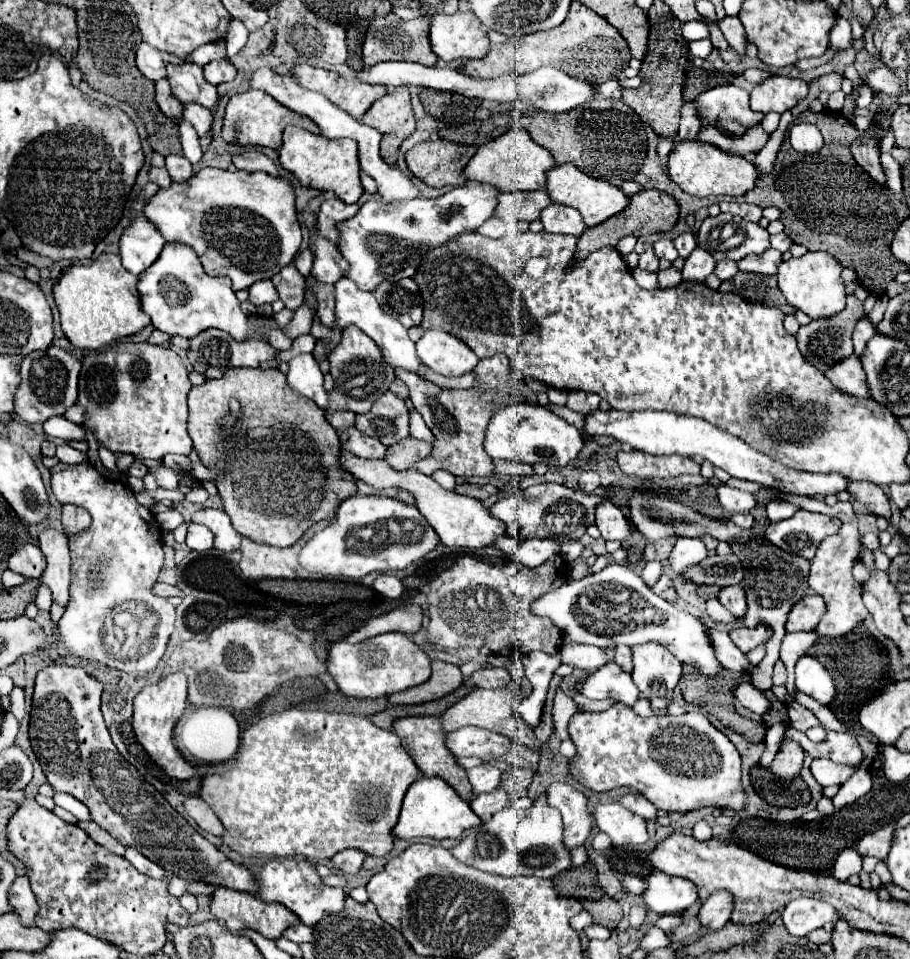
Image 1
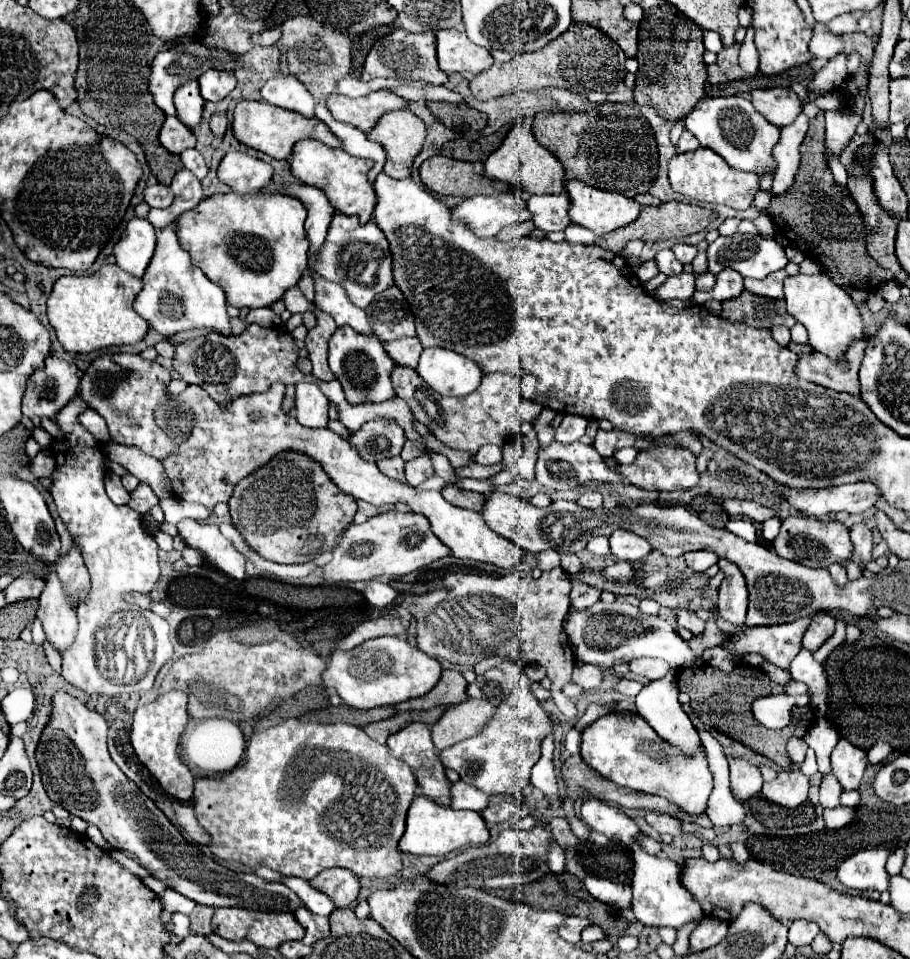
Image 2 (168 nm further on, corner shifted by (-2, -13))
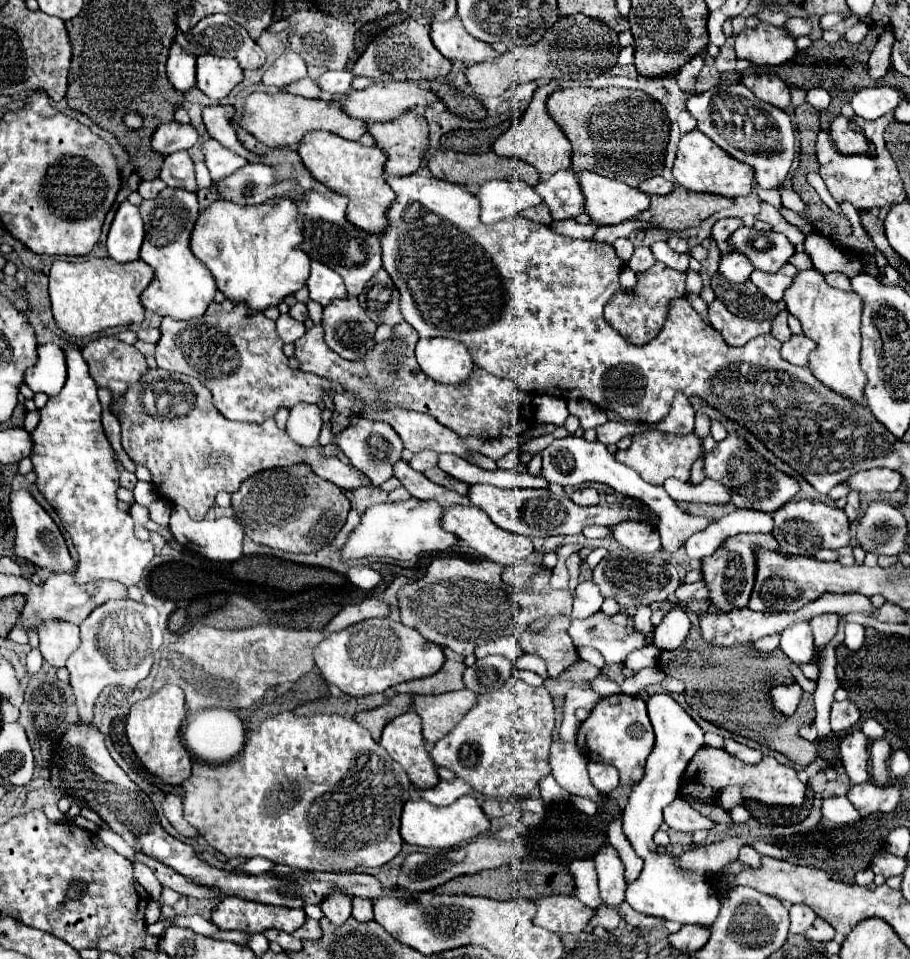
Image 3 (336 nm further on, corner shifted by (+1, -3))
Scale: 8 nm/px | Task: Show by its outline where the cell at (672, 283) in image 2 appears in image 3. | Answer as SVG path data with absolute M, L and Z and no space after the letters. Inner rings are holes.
M656 262L646 272L638 274L638 284L634 286L634 296L616 294L610 298L610 302L604 308L604 316L608 324L618 330L628 342L632 344L646 344L650 342L662 328L666 320L666 304L672 298L680 298L686 292L686 274L668 268L662 262Z

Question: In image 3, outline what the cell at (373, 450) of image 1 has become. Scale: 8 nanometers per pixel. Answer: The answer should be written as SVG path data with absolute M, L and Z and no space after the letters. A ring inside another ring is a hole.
M398 460L394 464L394 478L398 478L404 484L404 488L418 500L436 500L440 506L470 504L468 496L458 496L456 492L430 482L424 474L418 474L416 470L412 470L404 460Z

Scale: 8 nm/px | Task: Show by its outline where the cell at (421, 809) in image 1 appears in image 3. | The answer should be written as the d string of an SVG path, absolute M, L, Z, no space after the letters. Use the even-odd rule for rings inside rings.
M462 796L446 808L428 804L424 800L408 800L402 810L400 836L406 844L428 846L428 848L454 848L466 840L476 838L478 834L484 834L488 828L490 828L490 820L482 812L474 796Z

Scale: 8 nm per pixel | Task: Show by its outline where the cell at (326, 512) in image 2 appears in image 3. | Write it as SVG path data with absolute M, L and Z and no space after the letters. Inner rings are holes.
M296 464L288 470L272 468L246 478L242 486L232 492L232 508L246 536L256 544L292 554L306 554L334 540L336 532L346 522L350 500L342 488L316 476L308 464Z

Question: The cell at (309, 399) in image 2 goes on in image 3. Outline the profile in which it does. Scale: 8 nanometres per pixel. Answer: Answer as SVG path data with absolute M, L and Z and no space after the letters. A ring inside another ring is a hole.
M298 402L290 410L286 430L296 444L302 444L302 446L316 444L320 428L322 428L322 416L320 414L322 414L320 408L316 404L308 404L308 402Z

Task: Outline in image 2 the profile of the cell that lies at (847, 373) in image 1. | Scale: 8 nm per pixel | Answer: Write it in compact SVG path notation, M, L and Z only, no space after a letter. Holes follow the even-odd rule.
M859 340L855 342L849 352L847 352L847 360L849 360L849 368L843 370L837 364L831 362L831 358L827 358L821 352L811 352L811 354L801 354L797 358L795 364L795 374L803 380L809 380L813 384L831 388L835 392L847 392L847 394L859 394L859 380L857 380L857 372L863 360L863 350L865 350L867 342Z

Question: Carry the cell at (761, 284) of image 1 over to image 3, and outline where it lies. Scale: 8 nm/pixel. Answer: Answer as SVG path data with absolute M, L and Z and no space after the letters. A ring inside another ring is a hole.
M716 274L712 278L712 290L714 290L716 298L722 300L726 304L726 308L740 318L772 320L782 310L786 310L786 304L782 300L780 302L768 300L762 292L758 292L754 288L754 284L750 280L746 280L742 284L728 284L726 280L720 280L720 276Z

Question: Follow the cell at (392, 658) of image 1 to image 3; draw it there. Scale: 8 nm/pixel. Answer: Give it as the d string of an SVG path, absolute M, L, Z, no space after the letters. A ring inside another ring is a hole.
M372 618L354 624L344 632L332 632L314 648L314 660L328 684L338 686L350 696L368 696L384 692L396 684L428 678L444 664L444 654L438 644L424 640L414 628L390 618Z

